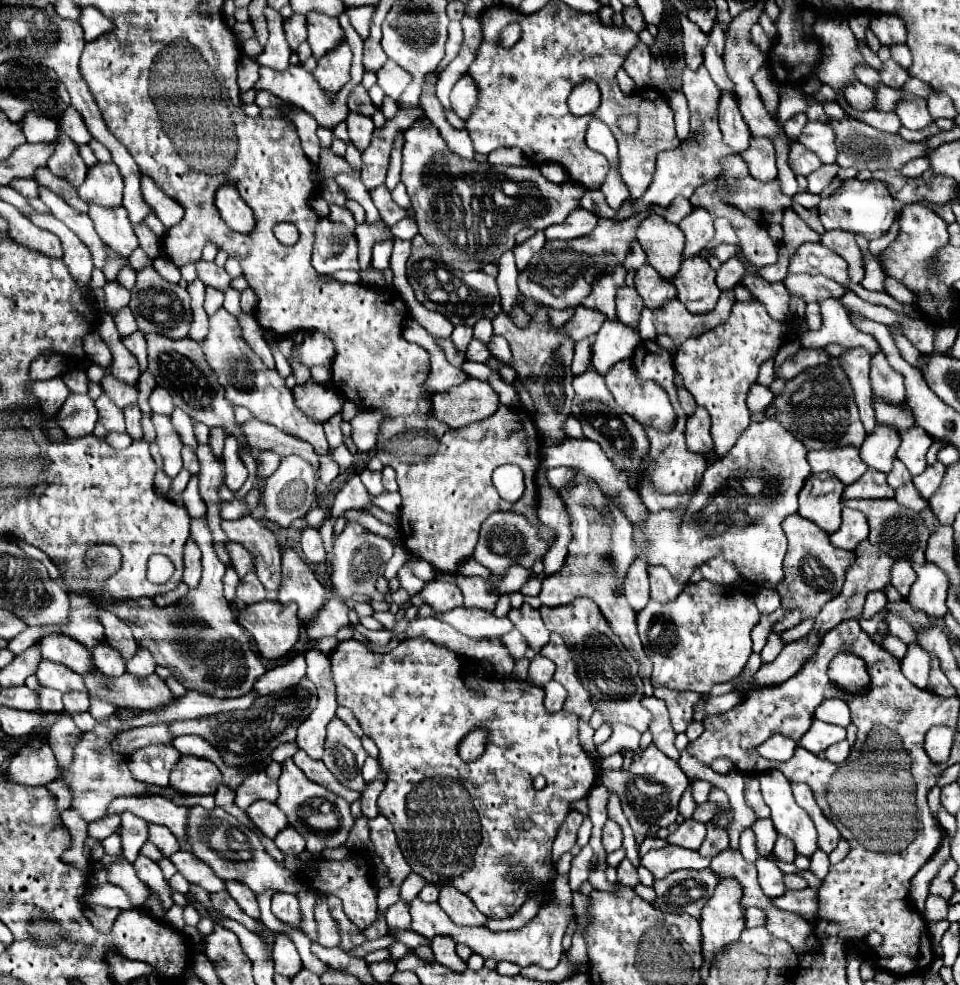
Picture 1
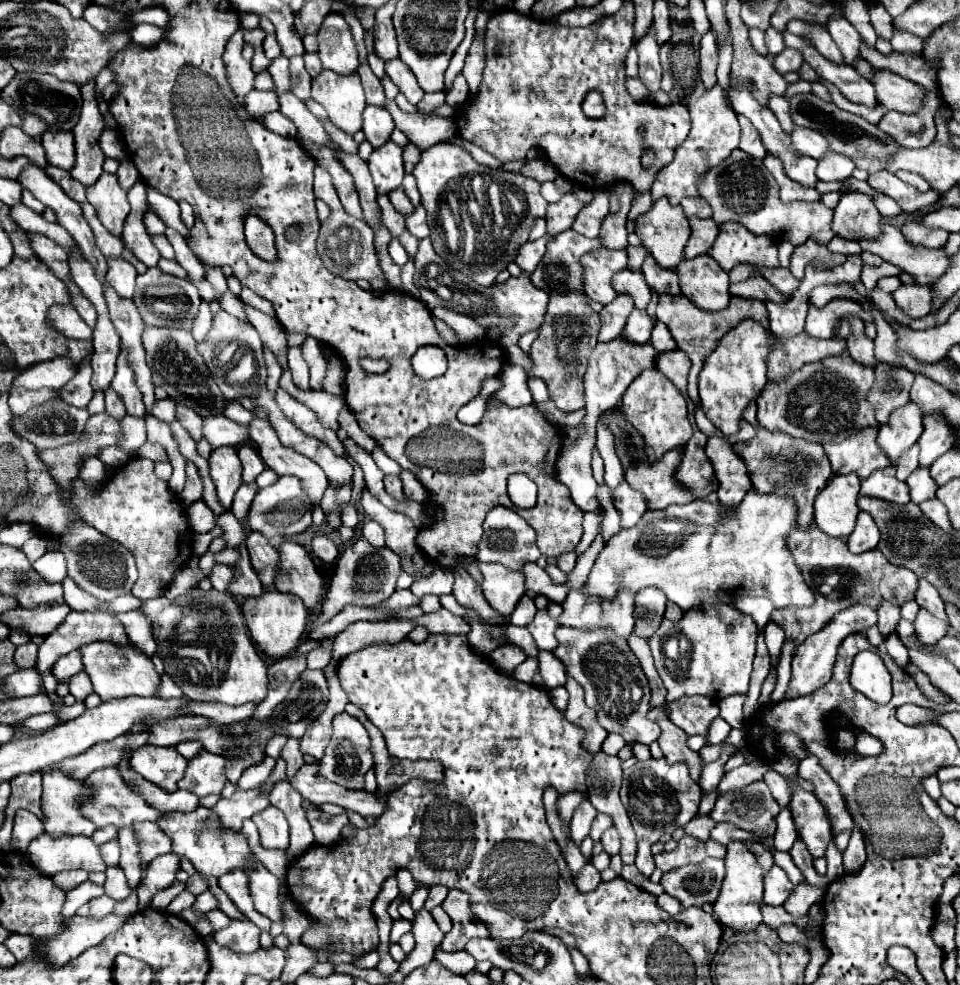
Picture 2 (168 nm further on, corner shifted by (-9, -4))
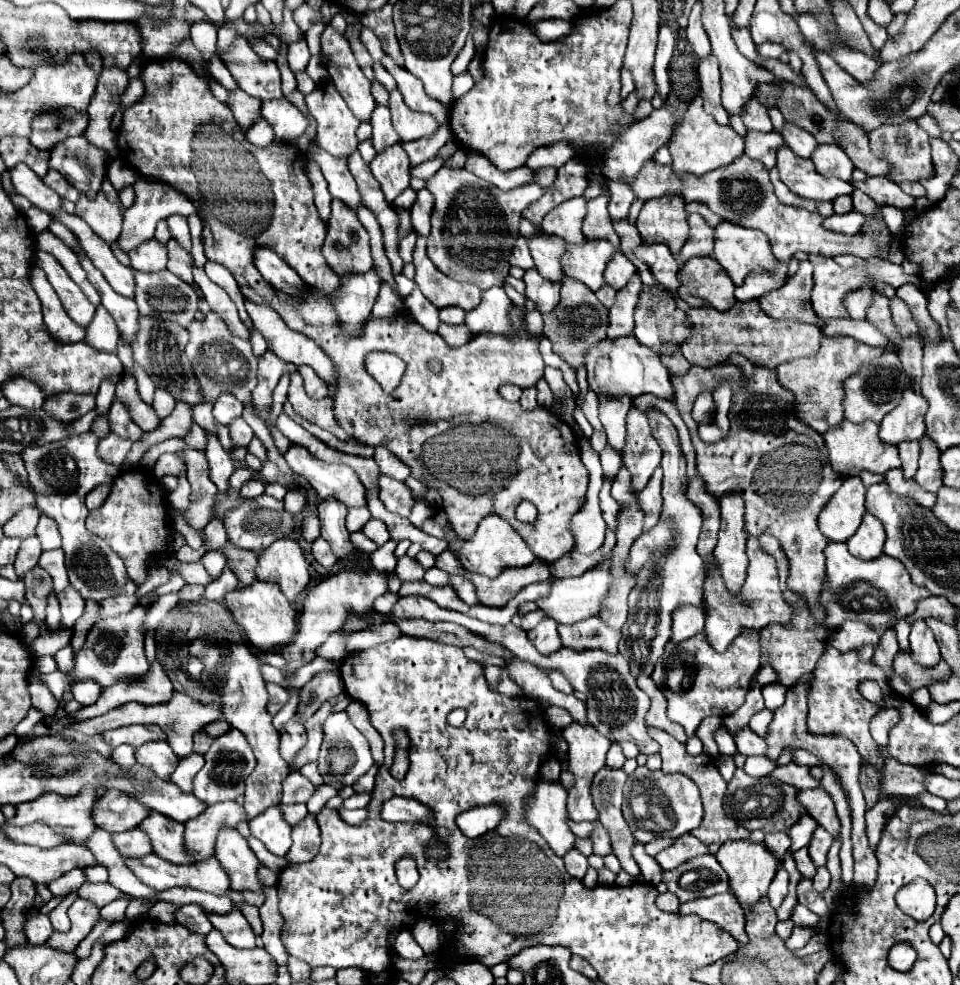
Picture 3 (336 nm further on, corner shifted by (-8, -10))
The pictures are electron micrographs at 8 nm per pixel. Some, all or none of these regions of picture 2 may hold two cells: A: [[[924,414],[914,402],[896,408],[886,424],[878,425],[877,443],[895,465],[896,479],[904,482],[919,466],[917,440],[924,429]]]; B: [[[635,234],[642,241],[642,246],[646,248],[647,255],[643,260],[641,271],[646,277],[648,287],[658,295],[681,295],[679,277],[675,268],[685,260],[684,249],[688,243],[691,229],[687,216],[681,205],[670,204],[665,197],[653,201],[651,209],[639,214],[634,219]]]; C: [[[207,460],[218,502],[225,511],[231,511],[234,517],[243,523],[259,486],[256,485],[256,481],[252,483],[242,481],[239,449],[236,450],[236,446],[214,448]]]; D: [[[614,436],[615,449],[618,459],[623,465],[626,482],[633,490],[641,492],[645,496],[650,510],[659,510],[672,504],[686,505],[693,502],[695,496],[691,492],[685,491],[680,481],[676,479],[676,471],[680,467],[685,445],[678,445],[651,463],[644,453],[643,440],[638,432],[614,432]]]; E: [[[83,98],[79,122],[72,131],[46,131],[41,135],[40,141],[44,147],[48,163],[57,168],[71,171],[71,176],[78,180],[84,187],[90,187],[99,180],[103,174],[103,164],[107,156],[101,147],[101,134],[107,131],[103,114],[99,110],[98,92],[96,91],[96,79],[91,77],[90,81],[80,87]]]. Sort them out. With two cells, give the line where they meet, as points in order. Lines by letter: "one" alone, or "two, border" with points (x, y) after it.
A: two, border (916, 443), (910, 445), (897, 458), (894, 464)
B: two, border (647, 253), (664, 267), (674, 269)
C: two, border (243, 482), (233, 494), (229, 507), (230, 510)
D: one
E: two, border (70, 131), (74, 134), (74, 152), (76, 154), (76, 160), (71, 170)

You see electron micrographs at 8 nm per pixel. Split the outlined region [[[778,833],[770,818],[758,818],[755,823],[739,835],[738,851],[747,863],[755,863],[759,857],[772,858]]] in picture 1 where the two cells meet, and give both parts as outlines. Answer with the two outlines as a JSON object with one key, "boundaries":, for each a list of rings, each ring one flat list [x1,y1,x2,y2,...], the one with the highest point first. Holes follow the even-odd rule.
{"boundaries":[[[758,818,750,828,755,834,755,846,757,847,757,852,759,852,759,857,772,858,775,839,778,836,773,821,770,818]],[[746,828,739,835,739,849,738,851,744,857,747,863,755,863,757,858,759,858,759,852,757,852,757,847,755,846,755,834,751,828]]]}

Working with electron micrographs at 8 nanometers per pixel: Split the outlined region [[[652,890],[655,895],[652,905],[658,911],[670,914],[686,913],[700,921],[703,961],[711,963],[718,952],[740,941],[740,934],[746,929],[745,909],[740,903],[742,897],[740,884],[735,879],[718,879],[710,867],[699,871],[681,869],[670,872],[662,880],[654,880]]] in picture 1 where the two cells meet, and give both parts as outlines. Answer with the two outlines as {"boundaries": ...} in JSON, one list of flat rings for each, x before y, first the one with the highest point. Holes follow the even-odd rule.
{"boundaries":[[[710,867,699,871,681,869,670,872,662,880,654,880,652,890,654,891,655,899,652,905,660,912,670,914,686,913,686,915,691,915,693,918,699,920,702,908,711,899,711,896,713,896,718,883,719,879,714,875]],[[719,879,718,886,716,886,711,899,702,908,699,919,702,933,701,955,703,961,711,963,711,960,714,960,718,952,734,944,734,942,740,941,740,934,746,929,745,909,741,906,741,897,742,888,735,879]]]}

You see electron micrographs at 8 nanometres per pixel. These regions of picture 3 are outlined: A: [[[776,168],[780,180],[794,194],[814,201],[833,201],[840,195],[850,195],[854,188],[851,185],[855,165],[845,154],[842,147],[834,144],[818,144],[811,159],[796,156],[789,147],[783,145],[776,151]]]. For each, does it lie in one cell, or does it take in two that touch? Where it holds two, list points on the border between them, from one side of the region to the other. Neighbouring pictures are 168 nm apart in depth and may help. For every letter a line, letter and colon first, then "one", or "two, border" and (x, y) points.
A: two, border (810, 159), (815, 169), (822, 175), (839, 177), (849, 182)

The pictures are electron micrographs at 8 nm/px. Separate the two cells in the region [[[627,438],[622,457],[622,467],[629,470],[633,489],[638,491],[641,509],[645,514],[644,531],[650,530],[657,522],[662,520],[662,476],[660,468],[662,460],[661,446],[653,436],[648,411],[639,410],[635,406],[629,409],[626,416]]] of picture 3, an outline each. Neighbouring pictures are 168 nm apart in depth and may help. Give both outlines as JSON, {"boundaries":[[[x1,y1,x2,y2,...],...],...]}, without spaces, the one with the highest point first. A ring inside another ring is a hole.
{"boundaries":[[[632,406,626,416,626,427,622,467,629,470,633,489,641,492,654,470,660,467,662,449,653,436,648,411]],[[656,468,645,488,638,492,641,509,645,514,644,531,650,530,662,520,662,468]]]}

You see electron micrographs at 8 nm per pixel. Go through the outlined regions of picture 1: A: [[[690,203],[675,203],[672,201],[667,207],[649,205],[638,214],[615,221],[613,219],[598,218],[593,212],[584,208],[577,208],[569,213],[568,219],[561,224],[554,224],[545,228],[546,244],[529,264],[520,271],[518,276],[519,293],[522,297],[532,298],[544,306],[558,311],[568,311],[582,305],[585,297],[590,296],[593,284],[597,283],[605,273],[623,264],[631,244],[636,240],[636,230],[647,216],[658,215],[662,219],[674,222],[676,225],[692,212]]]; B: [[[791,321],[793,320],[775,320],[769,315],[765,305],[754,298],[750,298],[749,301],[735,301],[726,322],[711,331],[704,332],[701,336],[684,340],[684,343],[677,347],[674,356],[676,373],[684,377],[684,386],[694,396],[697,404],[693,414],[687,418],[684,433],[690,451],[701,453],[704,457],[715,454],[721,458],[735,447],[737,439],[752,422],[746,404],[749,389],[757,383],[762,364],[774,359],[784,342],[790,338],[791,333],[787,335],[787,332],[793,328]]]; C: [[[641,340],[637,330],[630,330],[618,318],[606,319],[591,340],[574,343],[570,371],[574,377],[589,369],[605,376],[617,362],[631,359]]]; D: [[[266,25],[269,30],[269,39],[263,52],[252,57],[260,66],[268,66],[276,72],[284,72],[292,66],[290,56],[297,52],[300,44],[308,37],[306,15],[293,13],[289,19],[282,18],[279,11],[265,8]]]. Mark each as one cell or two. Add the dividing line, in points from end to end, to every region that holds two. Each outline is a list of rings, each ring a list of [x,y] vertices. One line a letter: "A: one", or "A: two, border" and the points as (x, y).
A: two, border (599, 218), (596, 226), (585, 235), (566, 240), (554, 239), (546, 241)
B: two, border (697, 405), (699, 404), (709, 414), (709, 432), (714, 453)
C: two, border (591, 340), (589, 343), (590, 368)
D: two, border (284, 20), (283, 33), (292, 52)

